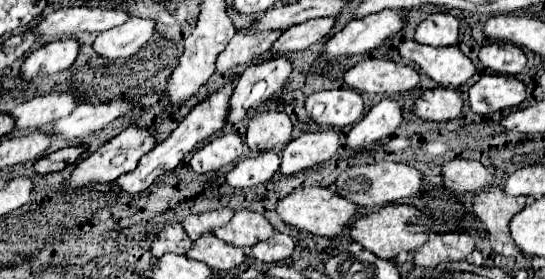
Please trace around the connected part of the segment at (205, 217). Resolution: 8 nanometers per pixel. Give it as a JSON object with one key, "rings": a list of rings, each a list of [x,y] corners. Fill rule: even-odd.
{"rings":[[[218,208],[218,210],[206,212],[206,214],[192,214],[192,216],[188,216],[182,222],[182,226],[188,232],[190,240],[198,240],[202,234],[214,232],[214,228],[226,226],[232,220],[232,216],[234,216],[234,212],[230,208]]]}

